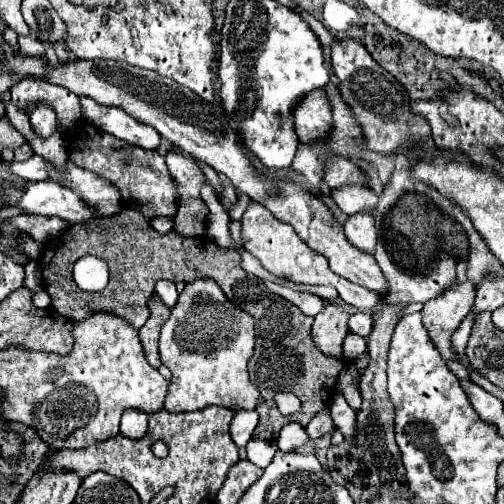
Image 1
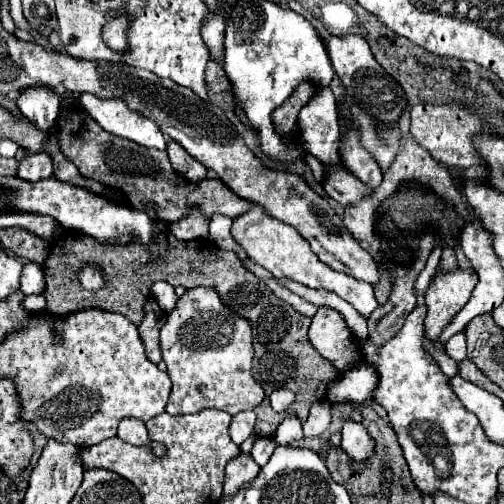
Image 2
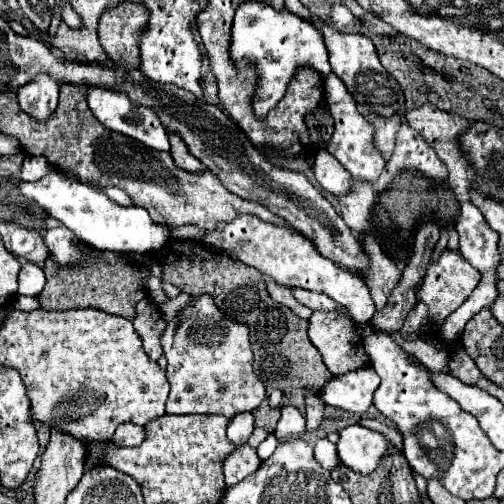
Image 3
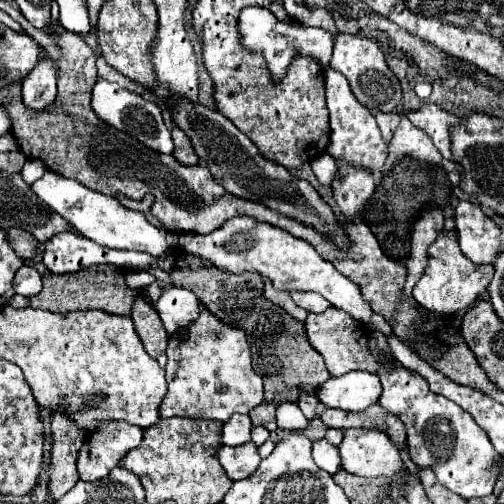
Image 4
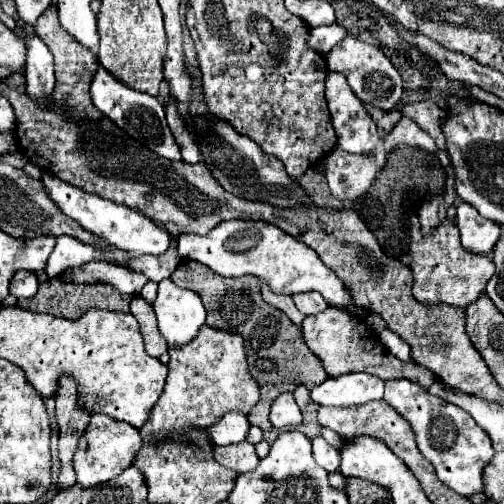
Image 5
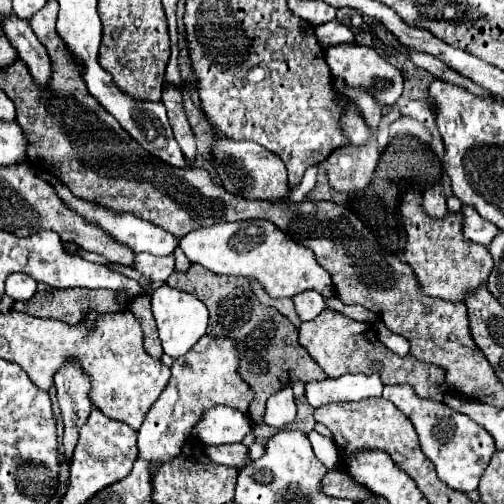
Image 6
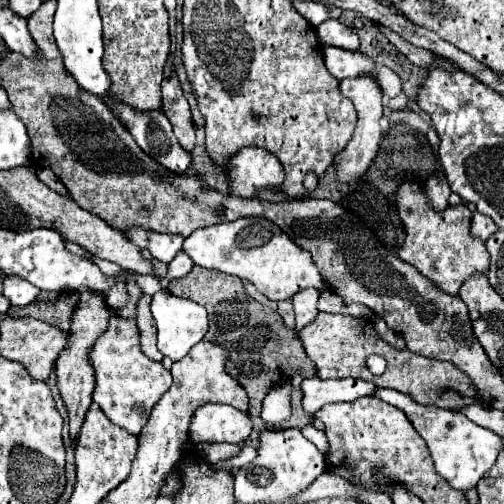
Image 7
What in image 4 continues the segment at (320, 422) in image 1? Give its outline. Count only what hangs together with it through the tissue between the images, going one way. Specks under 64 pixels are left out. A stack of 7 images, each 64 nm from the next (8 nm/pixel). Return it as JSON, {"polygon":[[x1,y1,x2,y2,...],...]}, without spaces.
{"polygon":[[302,392,302,394,298,396,298,406,300,406,300,410,304,412,304,416,310,420,310,418,314,418,314,414,316,414,316,410,318,410,320,400,316,400,314,394]]}

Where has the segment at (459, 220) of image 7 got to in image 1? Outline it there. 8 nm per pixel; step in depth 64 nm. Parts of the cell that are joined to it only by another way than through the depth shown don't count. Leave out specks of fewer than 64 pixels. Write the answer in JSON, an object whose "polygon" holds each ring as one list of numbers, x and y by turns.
{"polygon":[[456,280,440,296,428,300,422,308,424,328,446,360,458,360,458,356,450,348,450,338,460,326,460,322,468,316,474,302,474,294,476,286,470,280]]}

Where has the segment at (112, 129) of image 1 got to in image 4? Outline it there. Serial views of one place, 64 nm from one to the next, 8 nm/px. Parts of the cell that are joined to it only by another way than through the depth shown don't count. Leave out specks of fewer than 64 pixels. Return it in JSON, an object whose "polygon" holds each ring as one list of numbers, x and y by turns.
{"polygon":[[98,76,94,90,92,90,92,108,104,122,108,122,110,126,114,126,118,130,124,130,124,132,136,136,144,146,148,146,160,154,172,154,174,152,172,136,164,124,162,110,152,100,146,100,140,94,126,90,124,86,110,82,104,76]]}

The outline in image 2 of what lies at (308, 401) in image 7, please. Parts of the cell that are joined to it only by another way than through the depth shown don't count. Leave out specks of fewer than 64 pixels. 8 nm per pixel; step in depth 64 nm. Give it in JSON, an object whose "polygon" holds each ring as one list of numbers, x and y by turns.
{"polygon":[[358,364,348,372,342,372,332,384,328,384,328,402,360,406,370,400,372,390,378,386,378,372,372,364]]}

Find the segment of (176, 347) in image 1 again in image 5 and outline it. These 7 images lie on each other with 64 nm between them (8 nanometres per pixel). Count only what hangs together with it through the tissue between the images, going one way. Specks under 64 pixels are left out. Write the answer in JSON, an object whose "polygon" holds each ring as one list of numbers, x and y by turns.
{"polygon":[[202,326,198,336,184,348,170,350,170,374,166,388,150,412,148,424,140,428,140,436,152,436,156,442,180,438,192,428,204,428,220,420,224,412,236,410,248,414,260,398,258,382,248,374,244,342,238,334]]}

